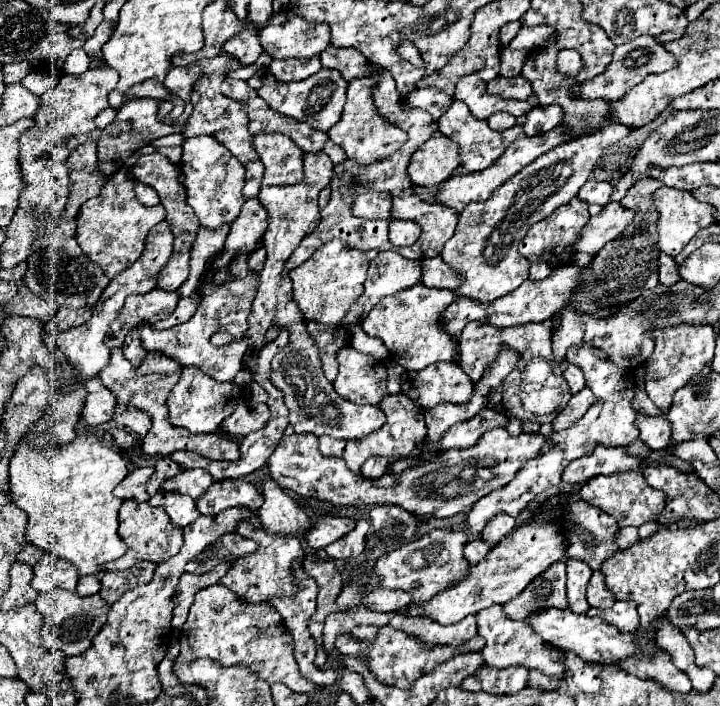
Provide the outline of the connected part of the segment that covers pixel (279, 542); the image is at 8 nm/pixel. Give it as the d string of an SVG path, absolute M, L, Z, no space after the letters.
M240 524L236 528L238 534L244 538L254 538L258 542L258 554L250 554L250 558L238 558L228 574L220 580L226 588L234 588L236 596L242 602L248 602L250 606L270 604L276 596L290 596L294 594L294 578L290 578L290 566L294 566L294 560L304 558L304 550L300 546L298 538L286 538L276 534L266 534L262 528L254 528L252 524Z

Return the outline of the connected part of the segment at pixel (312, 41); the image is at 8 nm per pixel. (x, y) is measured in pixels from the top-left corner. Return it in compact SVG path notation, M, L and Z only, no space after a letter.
M278 12L268 26L260 28L260 42L276 60L312 58L330 46L330 28L304 22L292 12Z

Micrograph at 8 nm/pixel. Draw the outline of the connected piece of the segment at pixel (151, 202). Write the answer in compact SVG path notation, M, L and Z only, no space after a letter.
M136 182L134 192L136 192L136 198L138 198L144 206L156 206L156 204L160 204L158 192L156 192L152 186L146 186L146 184L142 184L142 182Z

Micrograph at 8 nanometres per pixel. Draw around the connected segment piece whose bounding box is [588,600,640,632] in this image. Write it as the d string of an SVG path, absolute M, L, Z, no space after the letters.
M616 600L612 608L606 608L606 610L594 610L594 608L590 608L588 614L600 616L602 620L606 620L606 624L618 626L618 630L622 630L622 632L634 632L634 630L640 628L640 618L638 618L634 602Z

